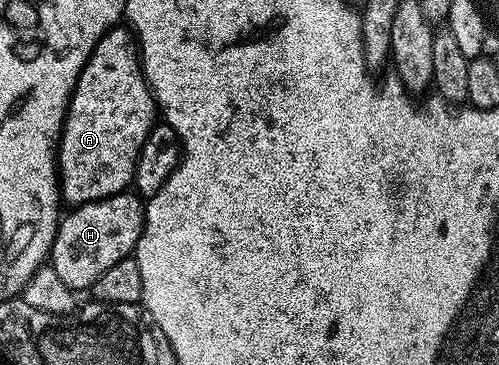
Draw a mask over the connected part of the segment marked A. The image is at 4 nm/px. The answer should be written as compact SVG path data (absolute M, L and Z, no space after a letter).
M124 26L111 27L101 36L84 78L77 78L69 109L65 112L65 128L61 131L57 149L57 169L61 198L69 205L94 203L97 199L122 194L132 184L137 158L155 124L155 100L141 71L139 43L134 32Z

